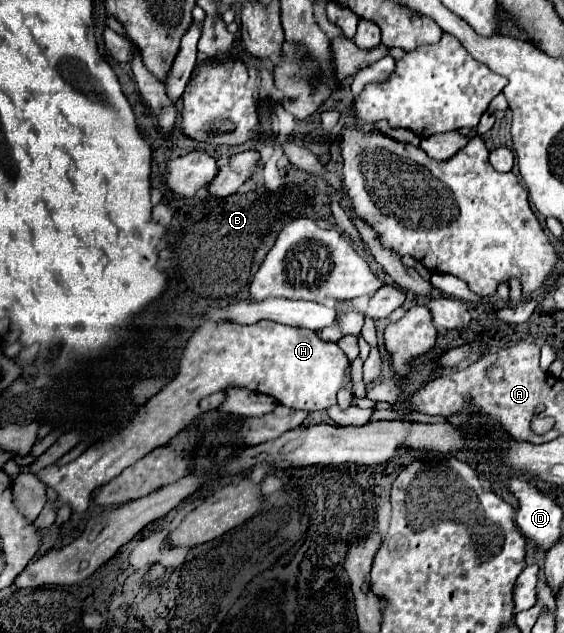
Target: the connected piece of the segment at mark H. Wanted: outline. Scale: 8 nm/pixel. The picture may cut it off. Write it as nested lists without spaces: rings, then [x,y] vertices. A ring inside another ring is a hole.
[[[207,321],[197,327],[187,341],[175,379],[149,399],[127,429],[109,441],[89,447],[75,461],[63,467],[49,465],[35,475],[39,475],[57,493],[57,499],[49,503],[53,511],[69,505],[71,511],[83,513],[89,507],[89,497],[97,487],[109,483],[125,467],[133,465],[155,447],[165,445],[185,425],[197,419],[203,413],[199,408],[199,401],[203,397],[235,385],[273,395],[279,403],[293,409],[319,411],[337,405],[335,397],[339,389],[353,389],[347,371],[347,355],[335,343],[323,341],[317,331],[281,325],[275,321],[257,321],[255,325],[239,325],[231,321],[221,321],[215,325]]]

